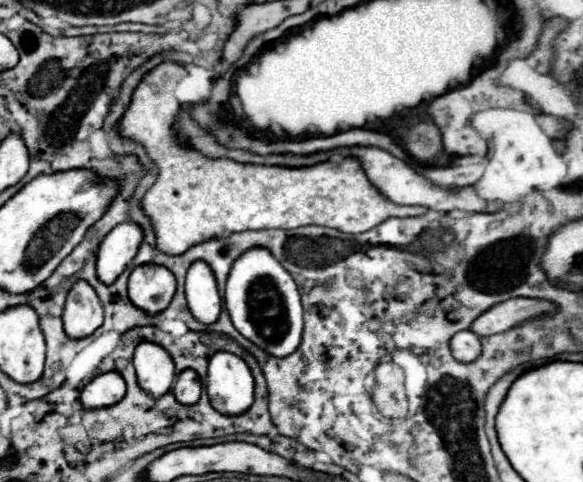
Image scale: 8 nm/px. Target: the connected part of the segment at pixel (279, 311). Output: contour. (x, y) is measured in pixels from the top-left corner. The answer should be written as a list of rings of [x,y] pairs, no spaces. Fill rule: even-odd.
[[[249,248],[233,262],[225,288],[225,306],[233,326],[265,352],[287,356],[297,350],[303,332],[303,308],[297,284],[267,248]]]

